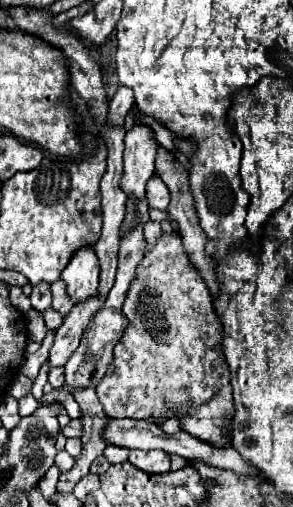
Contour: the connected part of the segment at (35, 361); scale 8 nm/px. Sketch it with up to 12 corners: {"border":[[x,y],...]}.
{"border":[[53,332],[45,336],[37,352],[27,354],[23,374],[37,378],[47,360]]}

